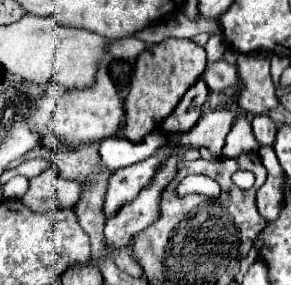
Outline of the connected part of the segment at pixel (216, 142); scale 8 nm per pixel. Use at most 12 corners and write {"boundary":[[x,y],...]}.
{"boundary":[[203,112],[171,146],[207,148],[219,156],[235,112]]}

